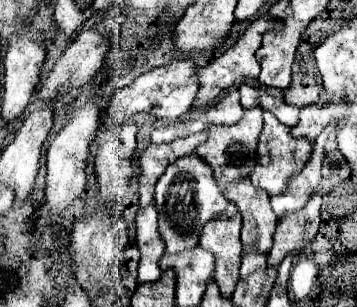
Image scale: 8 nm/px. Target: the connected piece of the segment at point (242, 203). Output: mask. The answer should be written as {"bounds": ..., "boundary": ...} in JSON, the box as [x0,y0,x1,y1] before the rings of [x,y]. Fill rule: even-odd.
{"bounds":[225,180,277,254],"boundary":[[[243,180],[243,184],[231,184],[225,196],[237,206],[243,220],[241,226],[243,252],[255,248],[261,254],[269,254],[277,226],[275,214],[271,212],[269,206],[269,198],[263,196],[263,192],[259,192],[257,188],[253,188],[251,180]]]}

